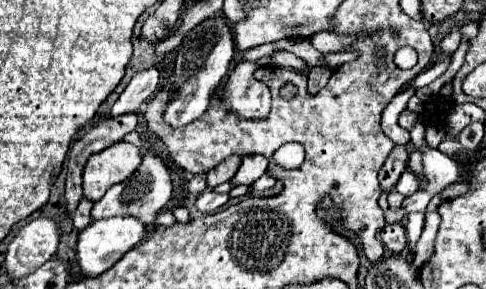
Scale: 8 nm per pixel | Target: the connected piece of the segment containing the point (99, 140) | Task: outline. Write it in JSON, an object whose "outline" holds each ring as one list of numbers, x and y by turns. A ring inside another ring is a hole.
{"outline":[[121,114,117,118,105,118,99,124,95,124,89,132,81,134,75,144,71,146,69,152,69,162,67,162,67,188,65,188,65,198,67,198,67,210,73,212,77,208,77,202,83,198,83,168,89,156,97,154,101,148,105,150,111,144,117,144,123,140,125,134,133,132,137,128,137,114]]}

